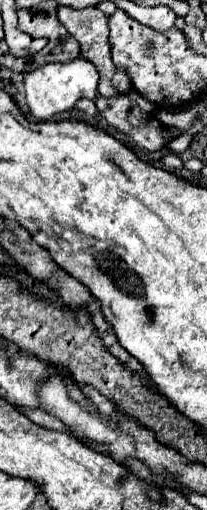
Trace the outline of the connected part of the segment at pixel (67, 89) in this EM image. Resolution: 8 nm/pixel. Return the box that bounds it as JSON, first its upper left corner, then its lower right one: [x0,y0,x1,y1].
[24,58,98,120]

